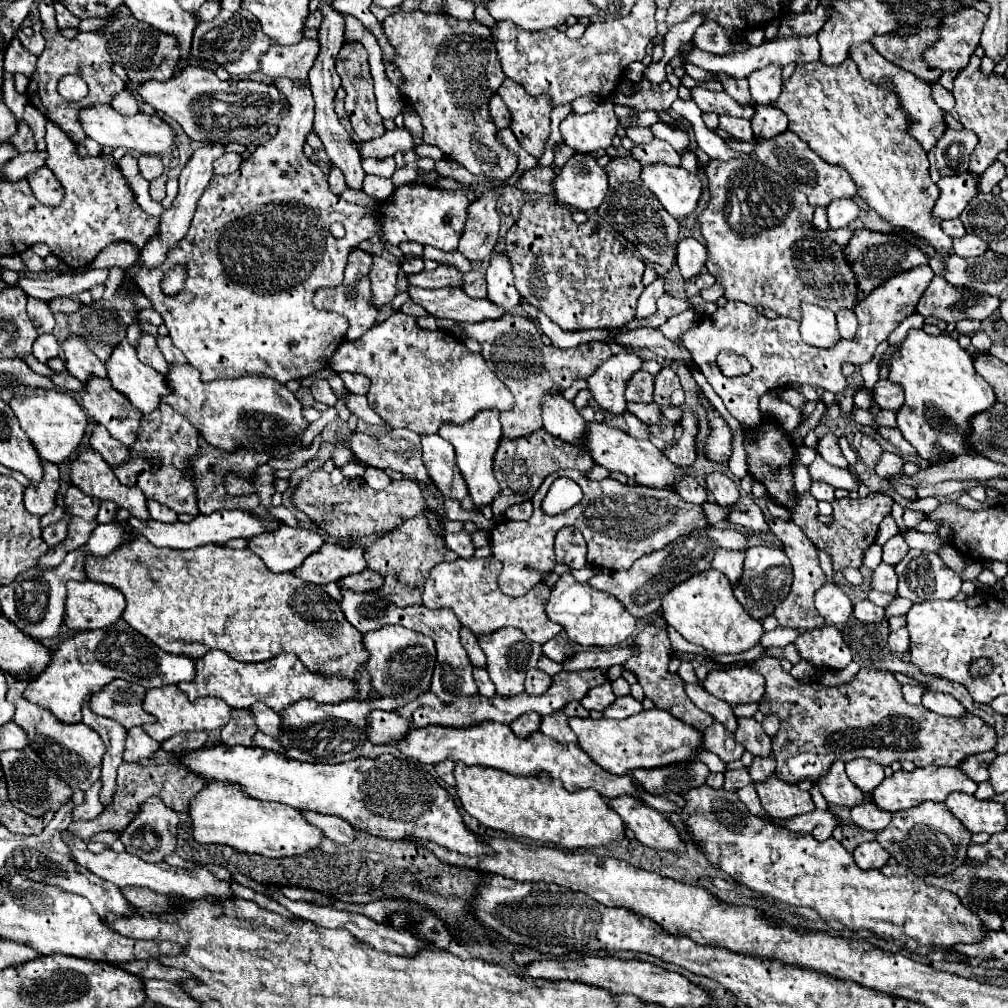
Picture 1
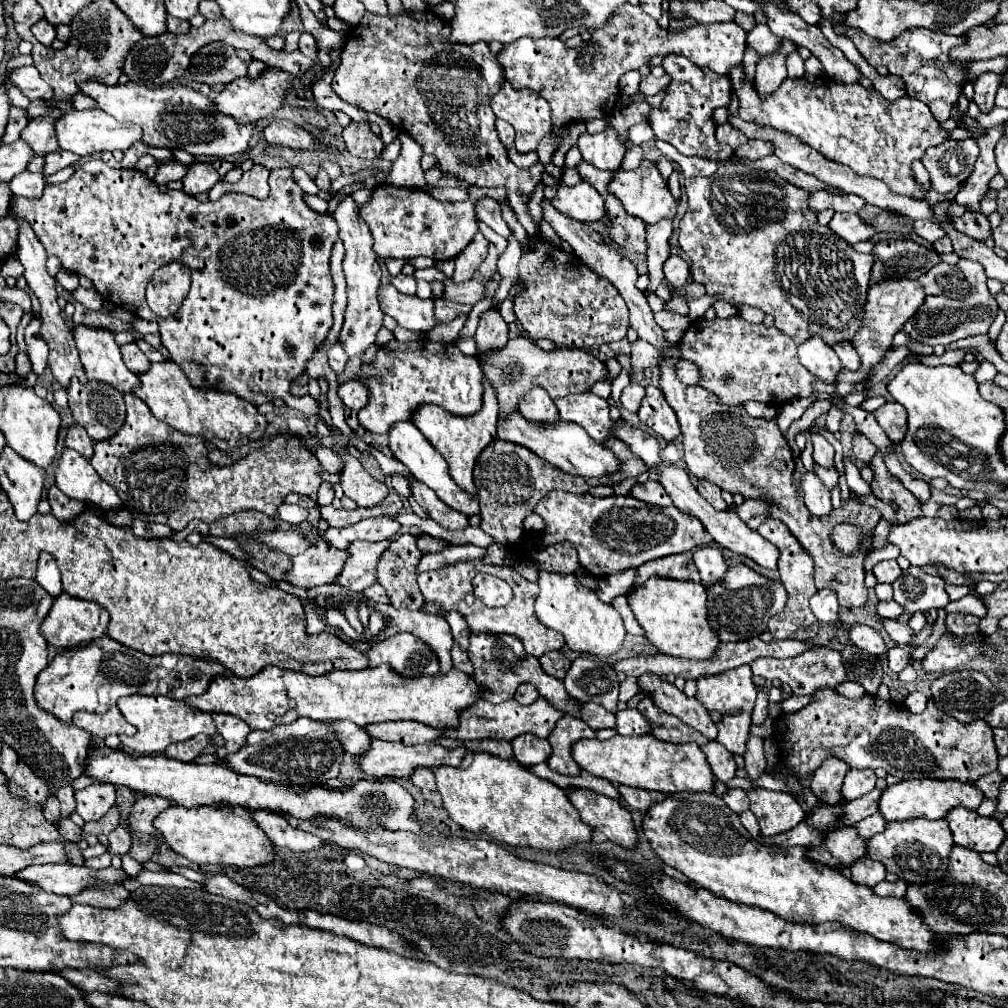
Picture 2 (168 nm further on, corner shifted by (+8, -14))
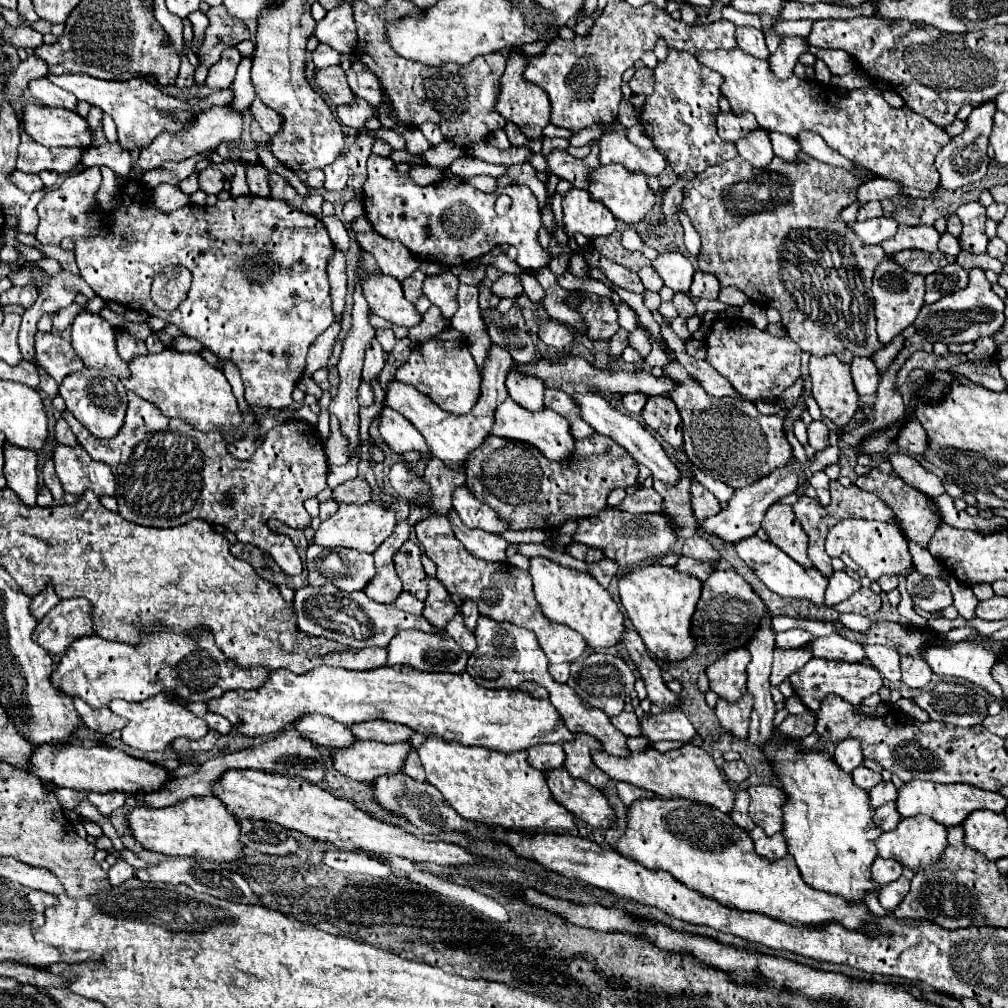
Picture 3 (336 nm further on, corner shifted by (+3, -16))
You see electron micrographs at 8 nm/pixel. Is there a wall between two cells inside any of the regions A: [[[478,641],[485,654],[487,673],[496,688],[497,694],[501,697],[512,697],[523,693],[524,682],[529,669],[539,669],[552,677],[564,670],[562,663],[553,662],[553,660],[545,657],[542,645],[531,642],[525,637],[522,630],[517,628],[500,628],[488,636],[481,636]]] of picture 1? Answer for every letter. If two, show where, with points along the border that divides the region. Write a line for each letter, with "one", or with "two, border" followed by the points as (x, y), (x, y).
A: one

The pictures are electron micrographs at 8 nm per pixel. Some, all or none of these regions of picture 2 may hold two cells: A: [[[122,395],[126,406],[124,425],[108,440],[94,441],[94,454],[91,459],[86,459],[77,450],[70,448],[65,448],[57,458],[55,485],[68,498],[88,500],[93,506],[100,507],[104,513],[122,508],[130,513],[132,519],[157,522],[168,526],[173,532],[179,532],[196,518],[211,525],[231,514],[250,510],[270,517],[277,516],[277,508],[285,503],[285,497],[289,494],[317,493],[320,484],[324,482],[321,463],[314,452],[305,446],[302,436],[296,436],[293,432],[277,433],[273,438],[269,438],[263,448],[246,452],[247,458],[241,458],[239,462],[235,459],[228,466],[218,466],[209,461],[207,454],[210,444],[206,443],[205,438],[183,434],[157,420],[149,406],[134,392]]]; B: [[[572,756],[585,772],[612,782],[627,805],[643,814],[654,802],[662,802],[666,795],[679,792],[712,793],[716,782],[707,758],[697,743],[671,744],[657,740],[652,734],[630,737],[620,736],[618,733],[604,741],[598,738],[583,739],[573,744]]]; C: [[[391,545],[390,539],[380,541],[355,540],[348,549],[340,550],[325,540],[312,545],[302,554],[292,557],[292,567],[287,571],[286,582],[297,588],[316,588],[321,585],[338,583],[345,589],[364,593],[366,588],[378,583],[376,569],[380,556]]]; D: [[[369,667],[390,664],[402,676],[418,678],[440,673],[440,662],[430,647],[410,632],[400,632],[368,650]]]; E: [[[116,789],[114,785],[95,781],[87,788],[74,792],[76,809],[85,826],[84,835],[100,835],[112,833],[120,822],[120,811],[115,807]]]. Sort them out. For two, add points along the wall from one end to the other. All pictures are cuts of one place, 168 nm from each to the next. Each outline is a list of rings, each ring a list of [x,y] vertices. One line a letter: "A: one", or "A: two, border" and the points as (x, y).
A: two, border (90, 459), (89, 462), (94, 470), (115, 490), (120, 499), (121, 507)
B: two, border (615, 785), (624, 784), (645, 789), (655, 789), (665, 795)
C: two, border (347, 550), (348, 555), (337, 576), (337, 582)
D: one
E: two, border (114, 805), (98, 820), (85, 822)

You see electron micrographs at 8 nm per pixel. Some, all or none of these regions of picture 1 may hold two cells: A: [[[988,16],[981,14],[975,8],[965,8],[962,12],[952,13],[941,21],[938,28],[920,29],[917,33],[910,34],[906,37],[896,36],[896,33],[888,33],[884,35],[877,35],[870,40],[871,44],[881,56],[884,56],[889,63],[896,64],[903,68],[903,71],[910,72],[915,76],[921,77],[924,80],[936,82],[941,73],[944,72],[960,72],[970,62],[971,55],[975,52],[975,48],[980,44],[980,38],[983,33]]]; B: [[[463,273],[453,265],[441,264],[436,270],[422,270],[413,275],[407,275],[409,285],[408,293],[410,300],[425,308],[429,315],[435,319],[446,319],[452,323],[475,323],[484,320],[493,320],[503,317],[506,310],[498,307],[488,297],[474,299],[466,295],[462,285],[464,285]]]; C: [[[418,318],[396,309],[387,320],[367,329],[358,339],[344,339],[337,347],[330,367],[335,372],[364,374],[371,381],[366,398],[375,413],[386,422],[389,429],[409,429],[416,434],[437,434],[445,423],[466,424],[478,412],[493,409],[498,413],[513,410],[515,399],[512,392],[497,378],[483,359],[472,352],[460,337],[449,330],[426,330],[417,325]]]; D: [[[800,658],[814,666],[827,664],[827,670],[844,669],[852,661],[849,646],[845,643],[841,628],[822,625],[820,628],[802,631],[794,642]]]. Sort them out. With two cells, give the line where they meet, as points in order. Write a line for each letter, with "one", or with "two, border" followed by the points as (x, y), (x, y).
A: two, border (938, 28), (936, 39), (921, 54), (923, 60), (940, 73)
B: two, border (409, 287), (435, 288), (461, 287)
C: one
D: one

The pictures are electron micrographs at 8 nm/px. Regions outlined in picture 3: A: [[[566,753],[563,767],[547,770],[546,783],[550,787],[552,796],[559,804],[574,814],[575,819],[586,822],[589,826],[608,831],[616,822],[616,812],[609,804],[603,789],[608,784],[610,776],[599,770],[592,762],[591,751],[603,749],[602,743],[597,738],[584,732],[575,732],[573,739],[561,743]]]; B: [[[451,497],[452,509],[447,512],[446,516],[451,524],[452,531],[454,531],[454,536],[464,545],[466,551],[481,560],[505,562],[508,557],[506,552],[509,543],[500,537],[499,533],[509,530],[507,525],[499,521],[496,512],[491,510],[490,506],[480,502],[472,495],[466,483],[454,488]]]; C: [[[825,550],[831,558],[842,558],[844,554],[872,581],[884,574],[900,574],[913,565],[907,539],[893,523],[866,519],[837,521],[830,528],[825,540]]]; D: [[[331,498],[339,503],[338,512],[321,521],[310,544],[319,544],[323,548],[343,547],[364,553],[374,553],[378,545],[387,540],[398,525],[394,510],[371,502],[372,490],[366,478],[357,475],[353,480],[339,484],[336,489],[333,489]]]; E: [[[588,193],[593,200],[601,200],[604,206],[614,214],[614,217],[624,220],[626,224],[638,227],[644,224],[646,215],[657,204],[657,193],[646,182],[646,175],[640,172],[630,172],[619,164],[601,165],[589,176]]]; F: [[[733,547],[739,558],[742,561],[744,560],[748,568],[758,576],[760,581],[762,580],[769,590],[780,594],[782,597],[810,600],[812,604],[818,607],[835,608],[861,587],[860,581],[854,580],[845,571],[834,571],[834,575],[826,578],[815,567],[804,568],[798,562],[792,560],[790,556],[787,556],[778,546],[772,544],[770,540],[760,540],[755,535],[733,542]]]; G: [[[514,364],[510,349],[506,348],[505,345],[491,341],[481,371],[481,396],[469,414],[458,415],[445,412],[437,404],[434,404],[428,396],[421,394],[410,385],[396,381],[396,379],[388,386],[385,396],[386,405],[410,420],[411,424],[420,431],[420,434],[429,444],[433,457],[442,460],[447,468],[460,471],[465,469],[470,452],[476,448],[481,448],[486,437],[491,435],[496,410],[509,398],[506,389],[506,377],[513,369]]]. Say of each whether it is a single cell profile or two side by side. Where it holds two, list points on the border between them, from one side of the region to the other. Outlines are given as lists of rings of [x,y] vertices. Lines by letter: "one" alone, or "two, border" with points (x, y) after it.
A: two, border (563, 766), (574, 777), (583, 779), (587, 783), (602, 789)
B: two, border (453, 508), (459, 519), (466, 525), (479, 527), (498, 535)
C: one
D: two, border (370, 502), (360, 504), (343, 502), (339, 504)
E: one
F: two, border (829, 578), (823, 593), (822, 602), (825, 605)
G: one

